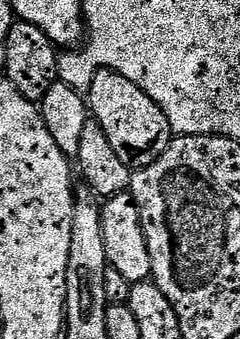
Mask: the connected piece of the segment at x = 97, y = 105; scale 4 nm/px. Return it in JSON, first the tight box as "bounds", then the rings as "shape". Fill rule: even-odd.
{"bounds":[87,71,175,171],"shape":[[[114,71],[95,73],[87,92],[87,106],[103,133],[107,133],[107,141],[111,141],[111,149],[115,149],[119,161],[133,171],[142,171],[147,165],[159,161],[175,138],[163,109],[159,109],[139,85]]]}

